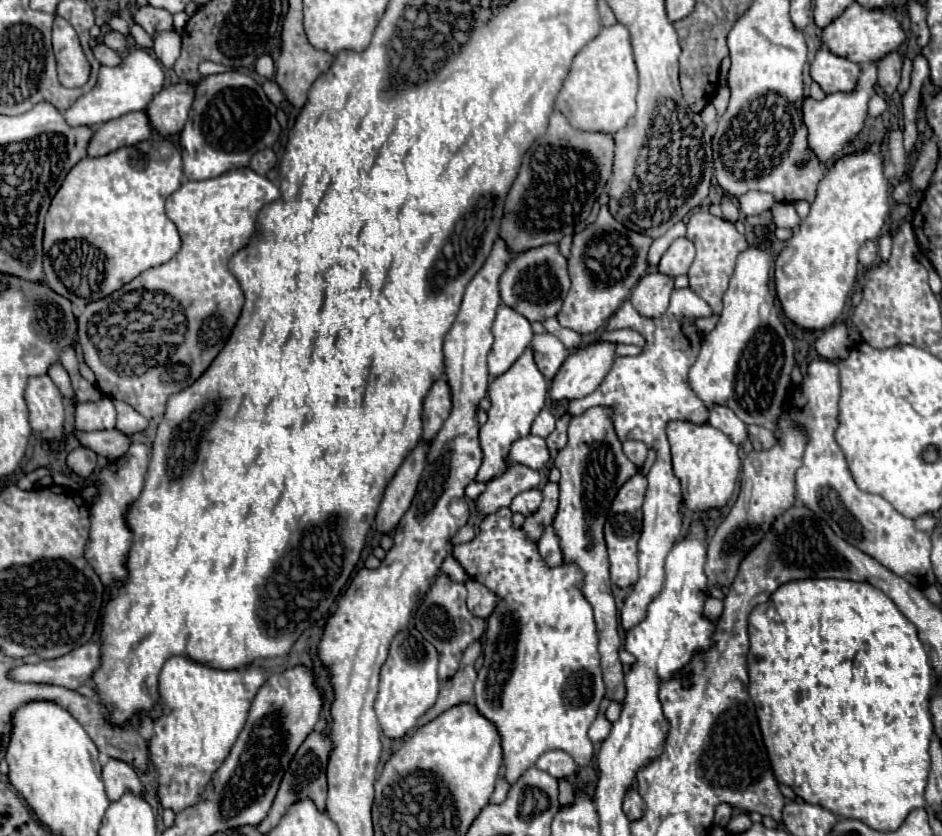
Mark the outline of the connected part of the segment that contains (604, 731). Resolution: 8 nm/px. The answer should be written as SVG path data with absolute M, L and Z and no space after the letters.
M599 714L588 731L592 743L602 742L609 735L612 724L605 714Z

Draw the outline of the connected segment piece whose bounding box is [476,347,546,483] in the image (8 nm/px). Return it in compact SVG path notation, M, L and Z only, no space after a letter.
M530 347L518 357L518 361L506 373L498 375L490 383L488 395L490 395L492 407L488 409L488 421L480 427L480 447L482 447L484 459L478 469L478 475L476 475L476 481L482 481L482 483L488 483L490 479L494 479L502 471L506 471L510 445L516 439L526 437L530 433L532 421L536 419L536 415L540 413L540 409L546 403L546 379L538 371Z

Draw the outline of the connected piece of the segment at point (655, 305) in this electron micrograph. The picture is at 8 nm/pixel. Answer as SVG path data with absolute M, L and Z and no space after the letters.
M646 273L638 285L632 289L632 307L648 319L660 317L670 303L670 293L674 289L674 279L662 273Z

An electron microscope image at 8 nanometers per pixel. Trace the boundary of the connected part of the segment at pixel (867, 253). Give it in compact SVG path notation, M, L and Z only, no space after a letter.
M866 241L862 245L862 249L858 251L858 259L860 259L860 263L864 267L872 267L876 263L876 259L878 259L878 247L876 247L876 243L874 241Z

